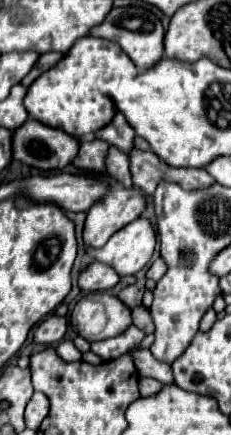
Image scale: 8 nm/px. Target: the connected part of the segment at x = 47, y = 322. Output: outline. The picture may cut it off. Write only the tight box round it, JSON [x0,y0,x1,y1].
[35,314,67,344]

